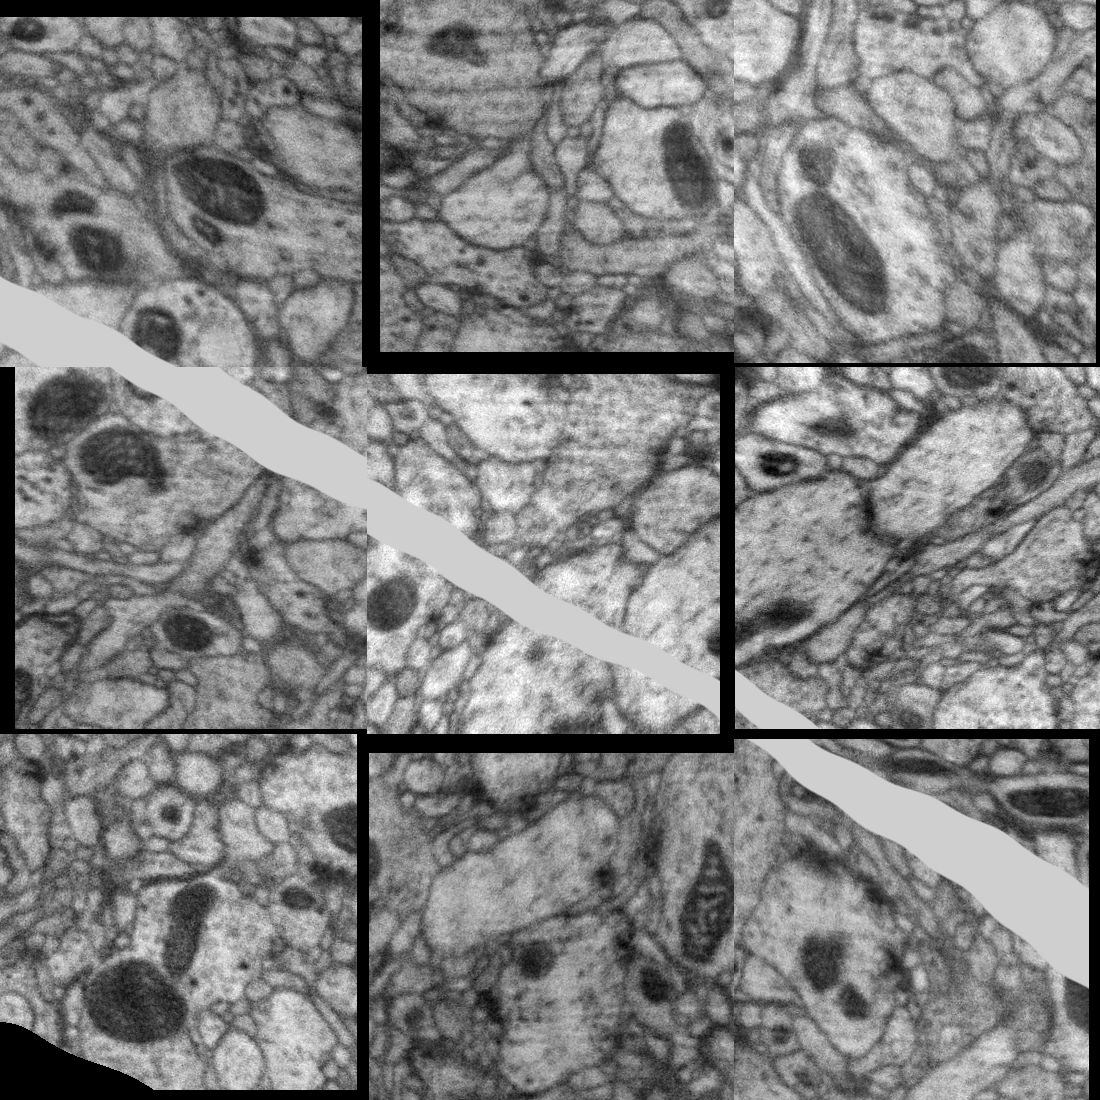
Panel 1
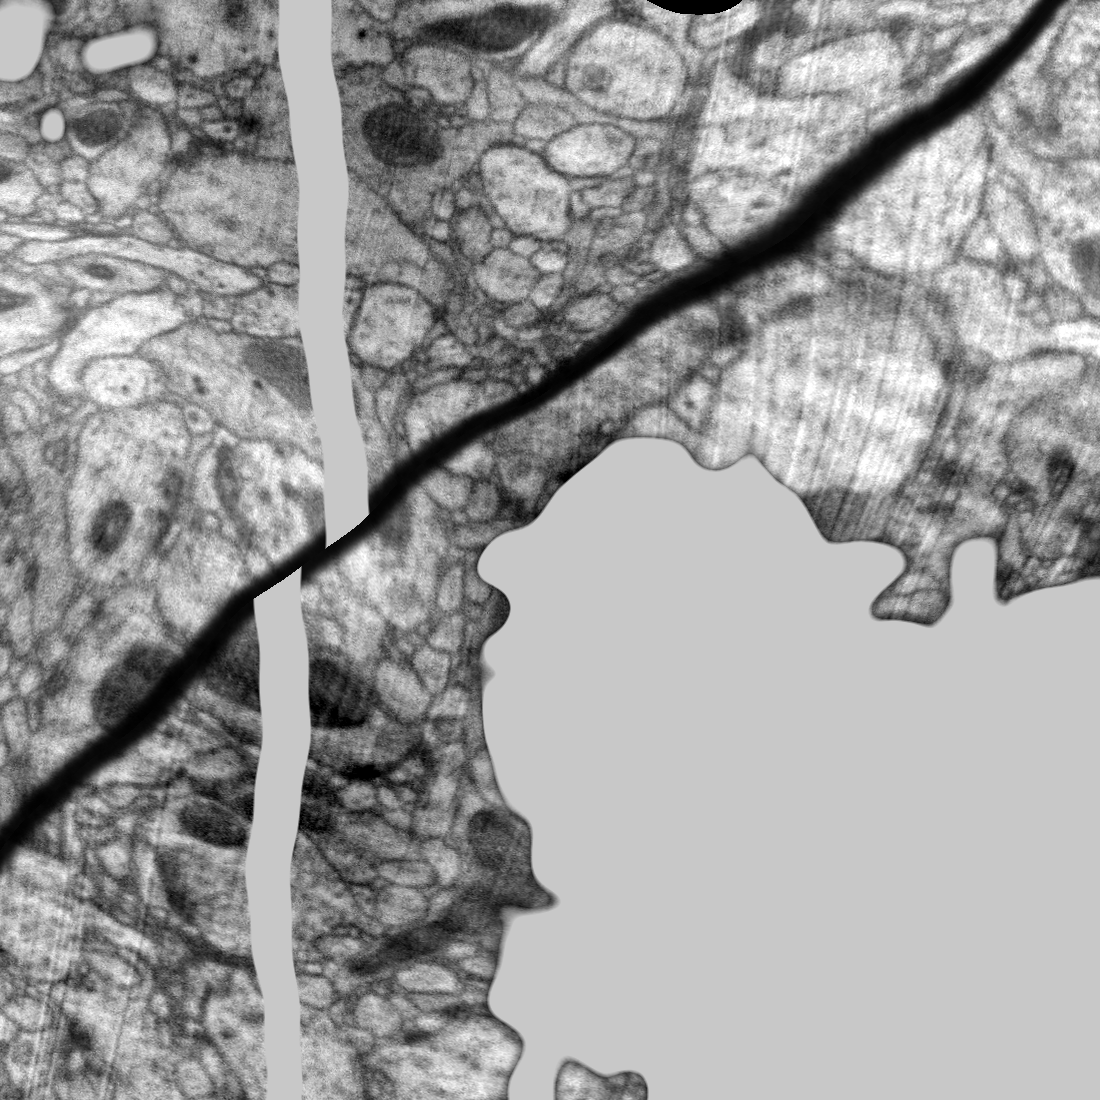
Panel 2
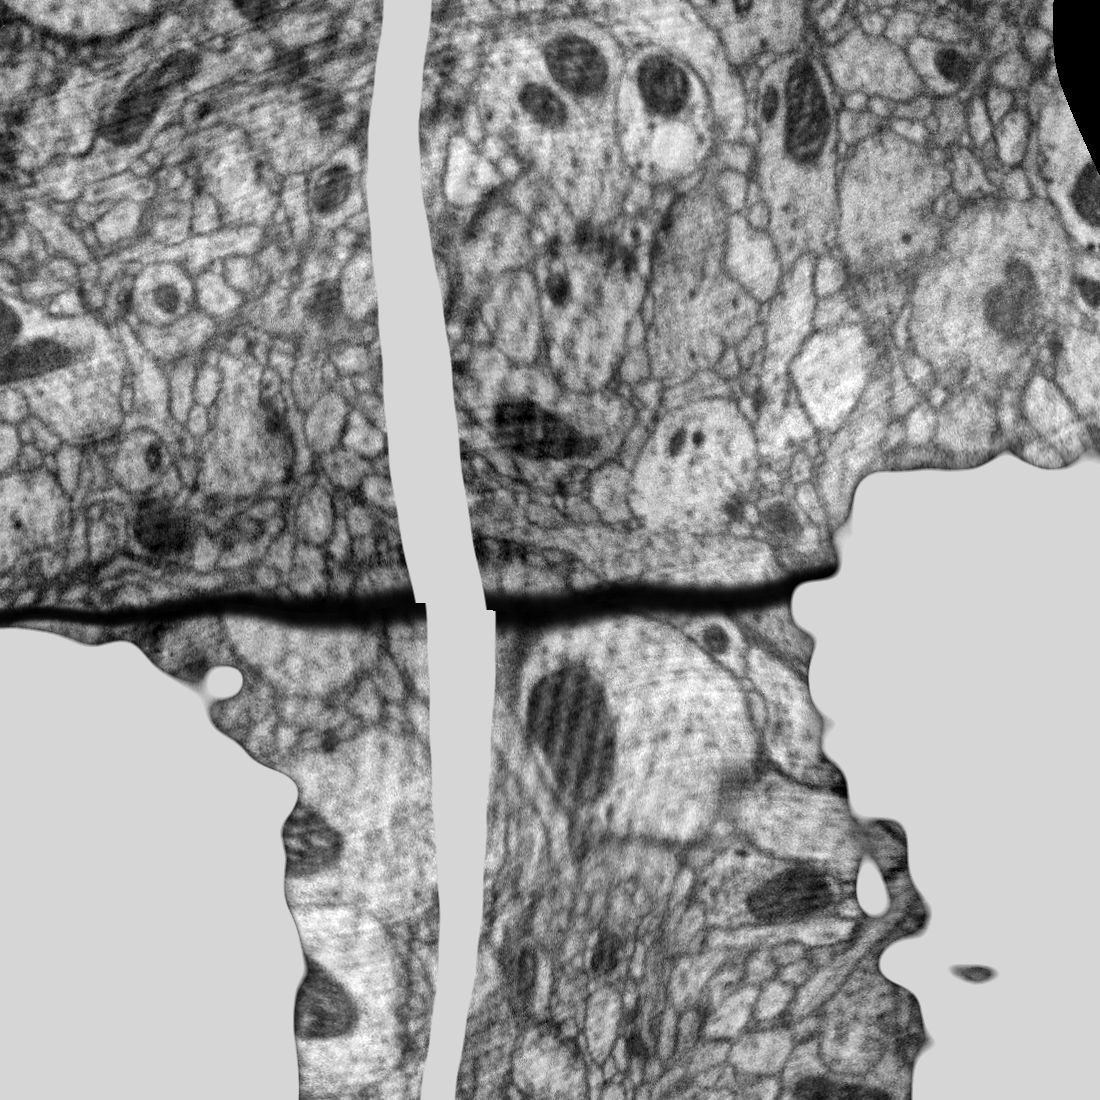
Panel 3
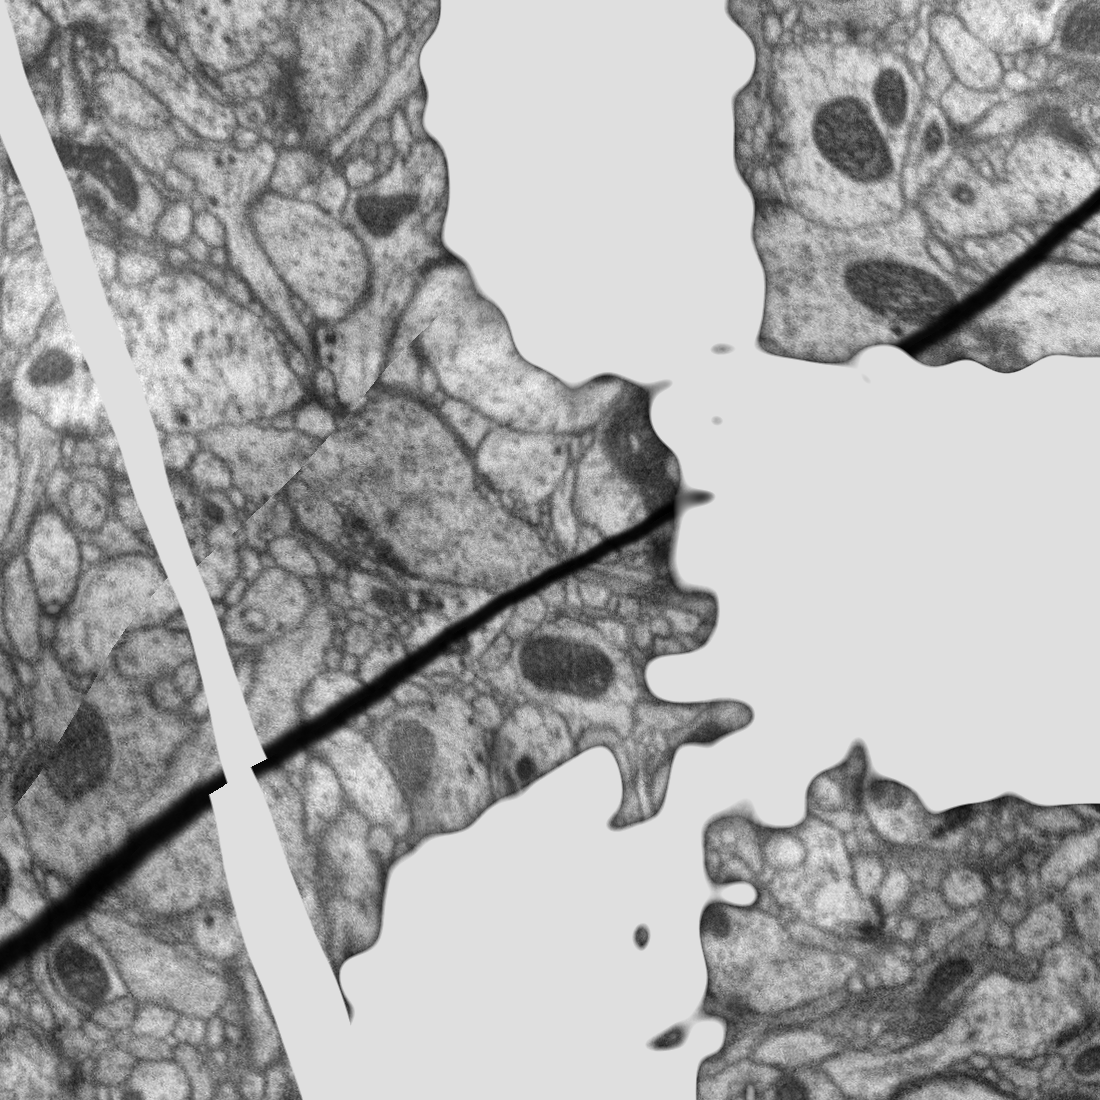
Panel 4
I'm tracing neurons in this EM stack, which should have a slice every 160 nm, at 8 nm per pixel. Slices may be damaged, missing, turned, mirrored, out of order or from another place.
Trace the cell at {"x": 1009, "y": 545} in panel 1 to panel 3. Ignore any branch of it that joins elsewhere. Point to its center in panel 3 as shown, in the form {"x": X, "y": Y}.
{"x": 826, "y": 931}

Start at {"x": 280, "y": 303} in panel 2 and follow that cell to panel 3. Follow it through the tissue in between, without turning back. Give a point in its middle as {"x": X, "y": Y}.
{"x": 751, "y": 256}

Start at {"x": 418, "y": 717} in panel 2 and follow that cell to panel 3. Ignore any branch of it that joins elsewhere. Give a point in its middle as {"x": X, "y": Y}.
{"x": 322, "y": 427}

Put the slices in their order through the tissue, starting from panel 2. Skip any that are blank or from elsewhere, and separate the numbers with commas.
2, 4, 3, 1

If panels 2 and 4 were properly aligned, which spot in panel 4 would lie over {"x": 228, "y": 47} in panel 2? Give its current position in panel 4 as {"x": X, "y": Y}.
{"x": 11, "y": 885}

